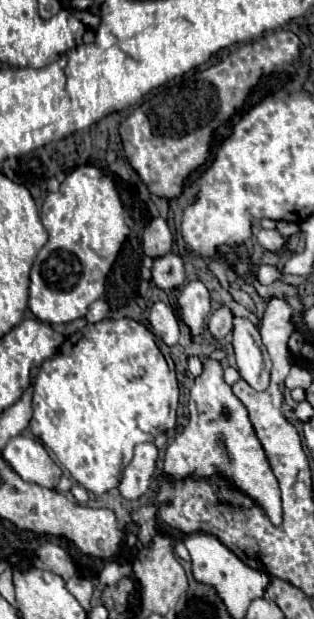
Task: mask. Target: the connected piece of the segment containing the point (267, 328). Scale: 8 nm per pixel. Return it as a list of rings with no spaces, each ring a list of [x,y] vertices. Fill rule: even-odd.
[[[273,296],[267,300],[265,314],[261,320],[261,332],[275,364],[277,364],[277,358],[281,360],[287,358],[285,340],[295,330],[295,322],[293,322],[295,318],[297,318],[297,312],[287,304],[285,298]]]

